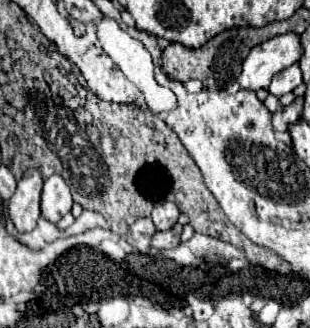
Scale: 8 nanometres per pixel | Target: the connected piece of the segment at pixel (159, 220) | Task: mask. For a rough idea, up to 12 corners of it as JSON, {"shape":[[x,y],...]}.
{"shape":[[173,201],[155,205],[151,219],[159,231],[177,223],[179,207]]}

